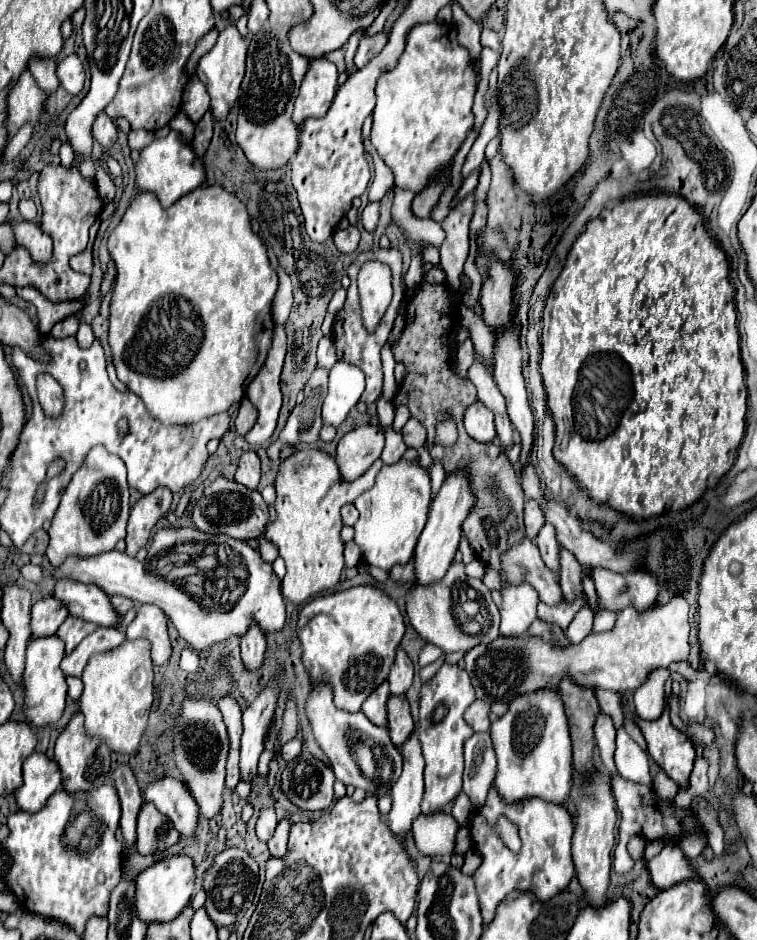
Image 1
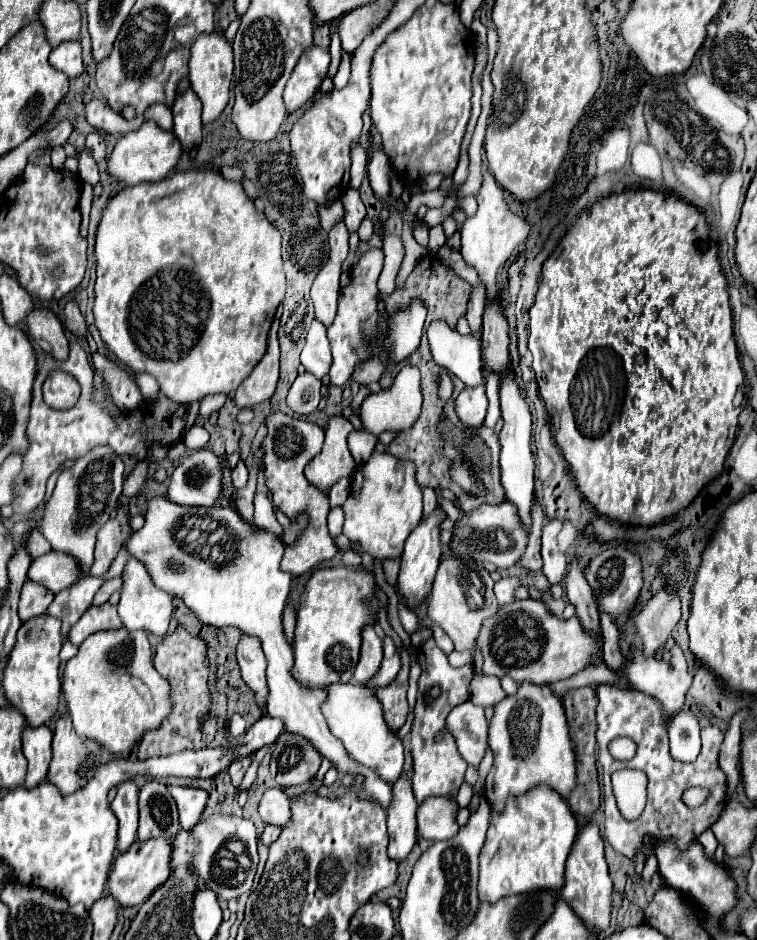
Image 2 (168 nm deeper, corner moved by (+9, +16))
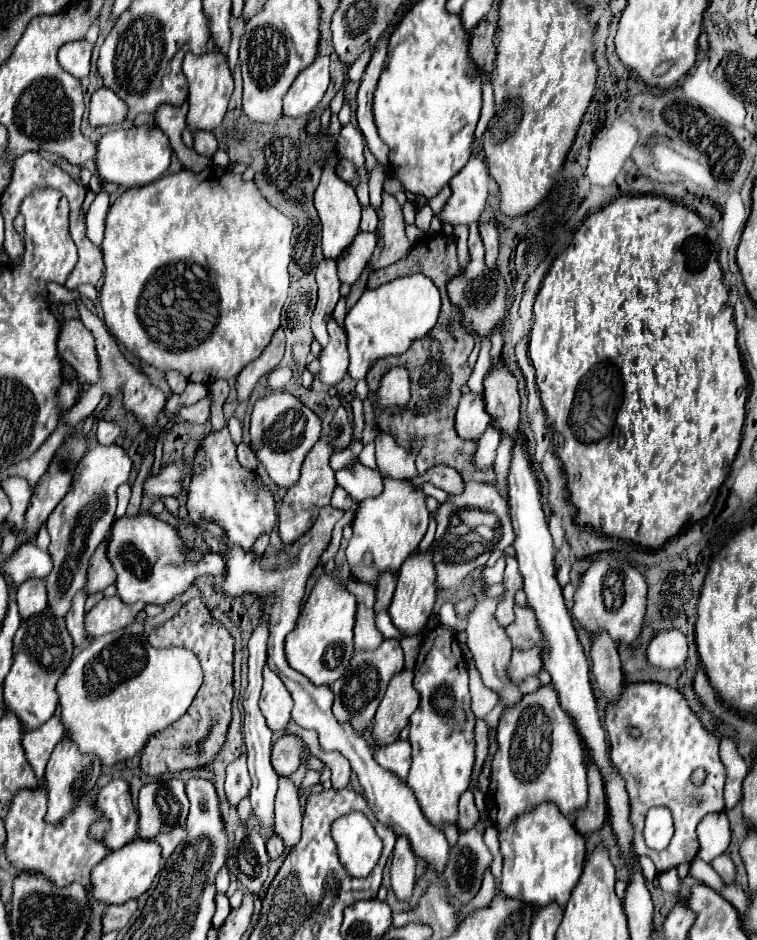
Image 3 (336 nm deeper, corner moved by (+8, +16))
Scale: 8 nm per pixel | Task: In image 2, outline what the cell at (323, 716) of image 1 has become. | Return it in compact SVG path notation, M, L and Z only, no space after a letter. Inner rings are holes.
M333 684L327 688L329 696L323 704L325 718L331 718L331 732L345 744L347 752L367 768L371 768L379 778L395 782L403 772L403 744L395 732L391 732L383 720L381 704L375 692L359 684ZM363 728L363 730L361 730Z

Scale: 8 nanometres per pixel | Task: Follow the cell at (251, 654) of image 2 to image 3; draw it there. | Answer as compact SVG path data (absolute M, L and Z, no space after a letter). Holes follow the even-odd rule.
M264 666L262 678L264 678L264 686L260 696L260 708L266 718L266 724L272 732L284 730L284 726L290 720L290 708L292 708L290 694L286 692L282 680L268 666Z

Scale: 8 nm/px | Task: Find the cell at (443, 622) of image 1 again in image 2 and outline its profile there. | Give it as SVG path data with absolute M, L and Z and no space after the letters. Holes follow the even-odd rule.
M445 556L439 564L439 570L437 570L437 576L435 576L435 584L433 584L433 590L427 598L429 602L429 618L439 624L453 640L455 644L455 650L463 652L463 650L475 650L475 644L477 644L477 636L481 632L481 624L485 618L493 616L497 610L499 610L499 604L497 604L497 598L493 594L493 580L491 576L483 576L483 582L487 586L485 590L485 596L483 596L483 606L481 608L471 608L467 604L467 598L465 598L465 592L461 588L461 562L453 556Z

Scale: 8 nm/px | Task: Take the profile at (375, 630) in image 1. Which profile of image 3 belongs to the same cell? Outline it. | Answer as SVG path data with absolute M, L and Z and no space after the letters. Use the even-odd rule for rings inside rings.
M334 572L320 576L300 612L294 632L286 636L288 664L296 672L304 674L312 684L332 686L340 676L344 676L354 656L354 616L356 598L348 588L336 580Z

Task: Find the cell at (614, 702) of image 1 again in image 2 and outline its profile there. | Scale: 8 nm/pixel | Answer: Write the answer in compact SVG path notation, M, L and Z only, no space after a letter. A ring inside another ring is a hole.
M601 684L597 690L597 744L599 744L599 762L603 764L603 786L605 786L605 838L611 842L611 846L627 856L629 860L637 862L637 852L643 856L653 856L655 846L671 842L681 850L687 850L693 842L697 842L699 834L719 818L721 810L725 808L725 774L719 768L719 746L723 742L723 730L719 726L705 726L701 730L703 736L703 748L697 756L695 762L677 762L673 760L669 752L669 736L667 736L667 726L671 722L671 716L663 714L661 704L653 700L653 696L645 696L643 692L637 692L635 688L615 688L615 686L605 686ZM615 736L629 736L637 742L637 756L629 762L615 760L607 744ZM621 768L637 768L643 770L649 778L647 786L647 808L645 812L629 822L621 816L615 796L611 792L611 774L621 770ZM691 786L709 786L711 796L697 808L685 806L681 800L681 794L691 788ZM649 836L651 844L645 846L643 838Z

